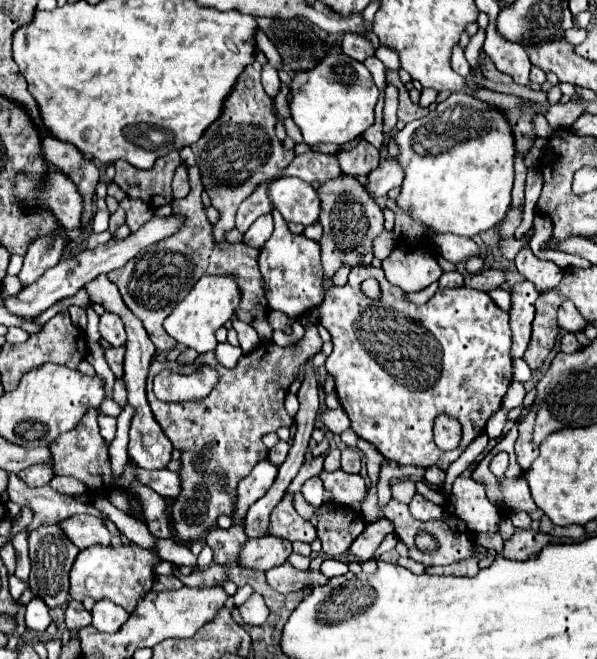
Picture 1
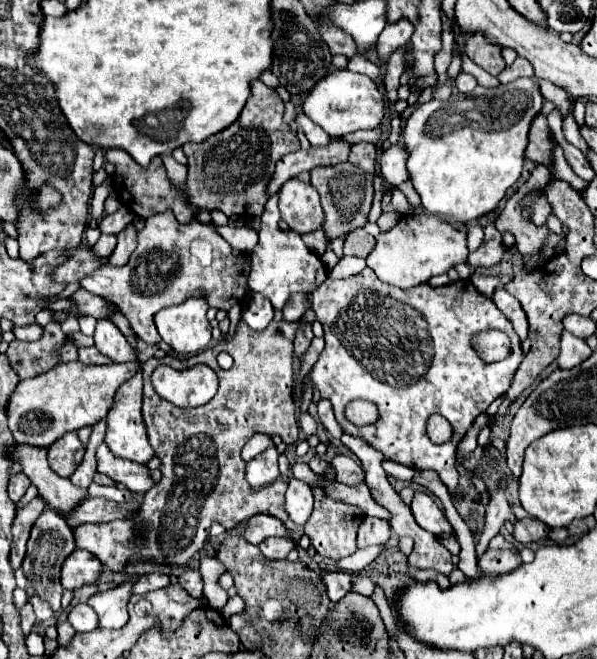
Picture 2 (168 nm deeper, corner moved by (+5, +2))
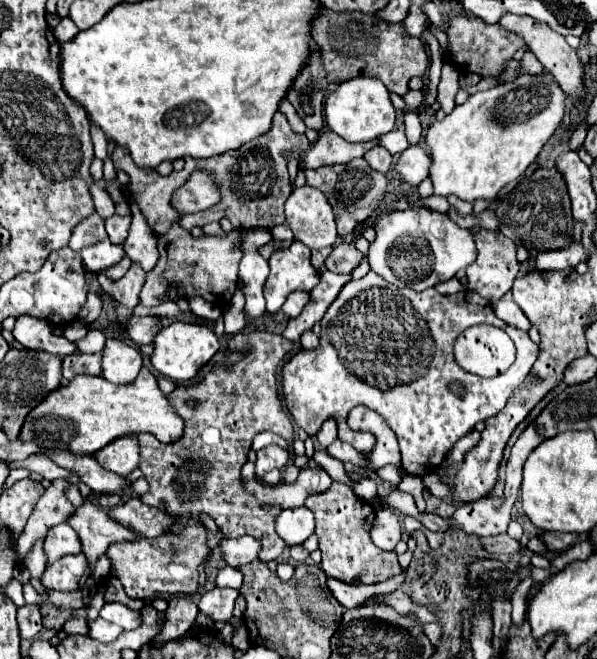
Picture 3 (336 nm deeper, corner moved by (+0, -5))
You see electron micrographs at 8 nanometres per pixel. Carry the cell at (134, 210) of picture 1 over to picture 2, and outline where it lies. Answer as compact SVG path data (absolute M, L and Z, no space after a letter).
M129 225L127 231L117 235L117 247L115 247L113 255L109 257L109 263L111 265L127 265L127 259L135 251L135 243L137 243L137 231L133 225Z

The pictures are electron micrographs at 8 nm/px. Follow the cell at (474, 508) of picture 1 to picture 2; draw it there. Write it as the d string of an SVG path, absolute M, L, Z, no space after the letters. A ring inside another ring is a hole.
M365 267L359 275L353 275L349 279L327 279L323 281L313 293L313 311L315 319L323 325L325 331L325 349L319 355L317 363L311 369L311 381L315 391L319 391L321 399L331 401L335 417L339 425L343 427L345 433L355 435L371 443L375 449L379 449L385 459L397 461L405 467L411 469L431 469L437 471L441 481L449 487L457 487L457 469L455 469L455 449L457 443L463 439L463 435L469 431L471 423L481 415L495 399L507 393L511 387L511 381L515 377L515 371L519 369L523 361L523 349L521 349L521 339L515 335L511 321L495 307L495 303L479 293L473 283L463 283L463 281L453 281L443 287L429 287L429 285L417 285L411 289L397 289L393 285L381 283L379 277ZM483 329L501 329L509 335L511 339L511 349L513 353L499 361L499 363L483 363L473 347L471 347L471 337L477 331ZM351 399L369 399L377 405L379 409L379 421L373 425L365 427L355 427L349 423L343 415L345 405ZM439 413L443 415L451 425L453 425L453 439L449 439L443 445L431 443L427 437L425 425L427 419Z

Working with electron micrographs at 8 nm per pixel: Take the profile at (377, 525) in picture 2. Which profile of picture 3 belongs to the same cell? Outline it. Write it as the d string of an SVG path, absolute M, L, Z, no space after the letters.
M384 508L380 514L376 514L370 536L372 536L372 542L380 550L394 550L396 544L400 542L400 536L402 536L400 520L396 516L392 516L390 510Z

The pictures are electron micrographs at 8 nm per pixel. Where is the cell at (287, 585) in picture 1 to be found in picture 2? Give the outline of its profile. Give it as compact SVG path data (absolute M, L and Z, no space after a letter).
M331 571L331 573L323 573L323 581L327 583L327 595L329 595L329 599L333 601L333 603L337 603L339 599L343 599L349 591L351 591L351 587L353 587L353 583L351 583L351 575L349 573L341 573L341 571Z

